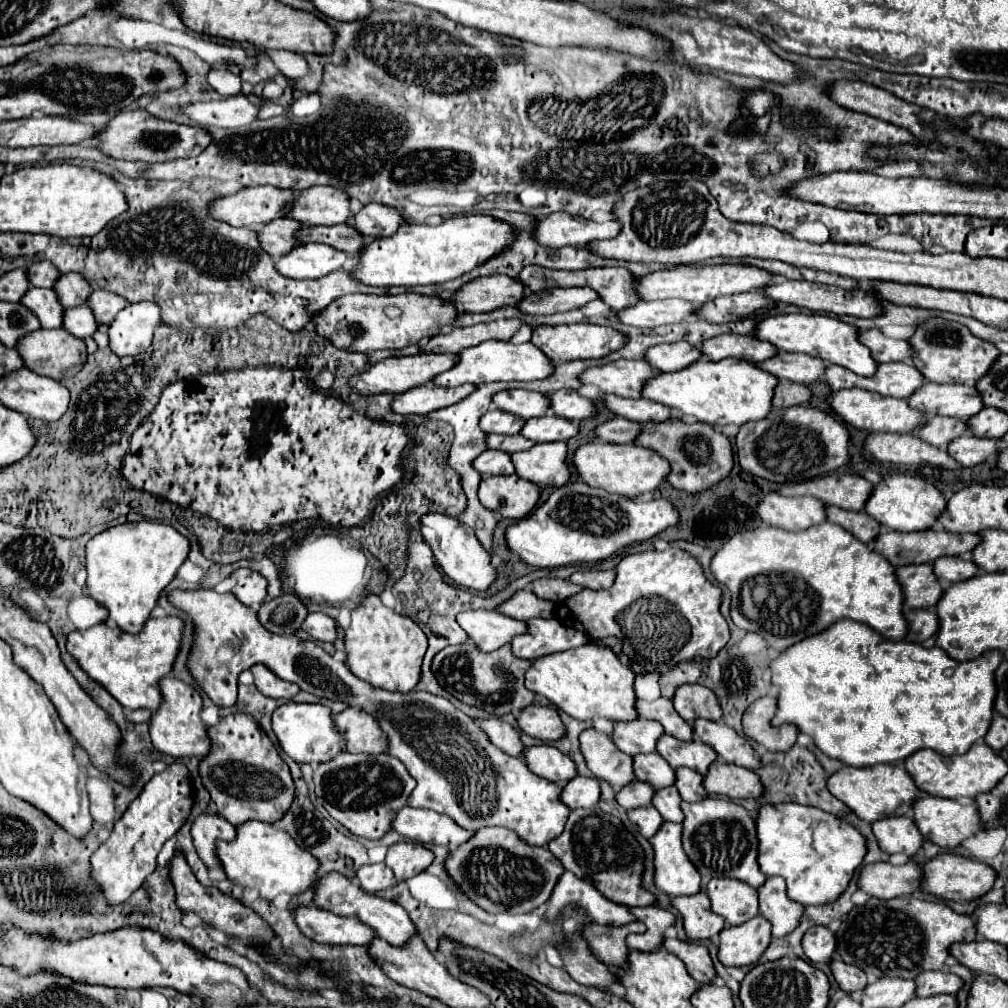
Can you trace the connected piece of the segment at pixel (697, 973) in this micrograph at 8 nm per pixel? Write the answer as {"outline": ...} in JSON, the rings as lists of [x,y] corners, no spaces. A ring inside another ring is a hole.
{"outline":[[[663,939],[663,947],[677,955],[685,967],[687,967],[687,973],[697,981],[697,983],[709,983],[713,981],[715,977],[715,969],[713,969],[713,961],[709,957],[709,951],[707,947],[703,945],[695,945],[695,943],[687,943],[687,941],[681,941],[681,939]]]}

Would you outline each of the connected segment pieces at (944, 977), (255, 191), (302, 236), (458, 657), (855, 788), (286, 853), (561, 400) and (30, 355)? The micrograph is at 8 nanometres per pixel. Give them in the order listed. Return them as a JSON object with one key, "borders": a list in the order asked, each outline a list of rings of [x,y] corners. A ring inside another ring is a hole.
{"borders":[[[[925,971],[915,977],[915,985],[917,985],[915,989],[917,997],[931,997],[941,993],[955,995],[961,989],[963,981],[949,971]]],[[[243,187],[237,193],[217,197],[209,203],[207,213],[217,221],[225,221],[233,227],[255,227],[283,217],[291,205],[291,189],[275,187]]],[[[347,223],[333,227],[303,227],[295,233],[295,239],[297,243],[325,243],[337,251],[345,251],[351,257],[363,247],[363,237],[359,237],[359,233]]],[[[473,643],[463,645],[449,645],[441,649],[431,663],[431,671],[439,685],[467,705],[475,705],[485,709],[489,715],[505,715],[505,713],[519,713],[523,707],[533,703],[533,693],[525,689],[523,677],[531,663],[519,659],[511,653],[511,645],[503,645],[491,653],[479,651]]],[[[875,765],[875,767],[841,767],[827,779],[827,789],[839,801],[843,801],[855,815],[867,823],[889,817],[899,805],[911,805],[917,797],[917,787],[911,775],[899,765]]],[[[261,821],[239,825],[233,841],[217,841],[217,857],[229,881],[255,889],[263,899],[275,899],[279,893],[297,895],[309,889],[319,867],[319,861],[311,859],[311,853],[301,849],[287,833]]],[[[561,389],[561,391],[555,391],[549,397],[549,409],[551,413],[563,417],[563,419],[569,419],[569,421],[581,421],[581,419],[587,419],[595,413],[595,407],[593,407],[593,401],[581,397],[577,391],[573,389]]],[[[39,329],[33,333],[27,333],[25,337],[21,337],[17,341],[17,351],[25,363],[27,369],[39,373],[39,375],[47,375],[51,379],[63,379],[63,377],[71,377],[75,373],[79,373],[79,369],[83,367],[85,359],[87,359],[87,351],[85,351],[85,343],[83,339],[73,337],[71,333],[67,333],[65,329]]]]}

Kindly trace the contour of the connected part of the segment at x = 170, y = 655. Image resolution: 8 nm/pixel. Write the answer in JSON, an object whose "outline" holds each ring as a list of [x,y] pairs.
{"outline":[[[179,617],[149,619],[139,633],[123,633],[107,623],[93,625],[85,631],[71,631],[67,635],[67,651],[75,657],[79,667],[105,687],[125,709],[155,711],[161,703],[159,679],[165,677],[179,651],[183,621]]]}

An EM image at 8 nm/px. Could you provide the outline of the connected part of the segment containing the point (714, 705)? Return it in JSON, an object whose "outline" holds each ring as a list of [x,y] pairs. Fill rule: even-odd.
{"outline":[[[687,683],[677,687],[673,695],[673,707],[687,723],[693,723],[693,719],[697,717],[711,721],[721,719],[721,707],[715,693],[711,693],[711,689],[697,683],[695,685]]]}

